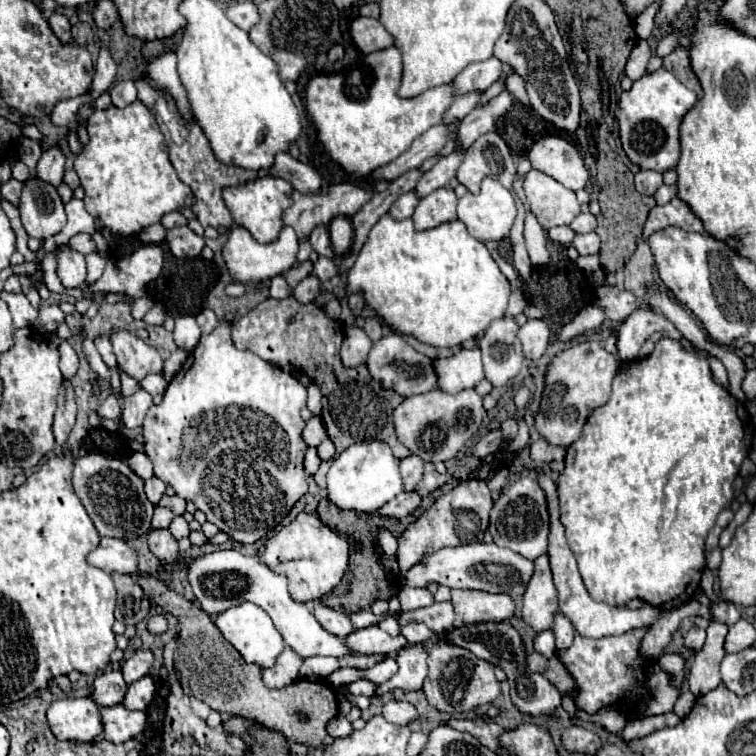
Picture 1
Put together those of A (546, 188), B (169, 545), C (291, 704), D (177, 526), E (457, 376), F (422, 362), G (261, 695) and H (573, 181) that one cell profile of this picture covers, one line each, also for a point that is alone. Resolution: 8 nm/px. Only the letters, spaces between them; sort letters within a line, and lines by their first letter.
A
B
C G
D
E
F
H

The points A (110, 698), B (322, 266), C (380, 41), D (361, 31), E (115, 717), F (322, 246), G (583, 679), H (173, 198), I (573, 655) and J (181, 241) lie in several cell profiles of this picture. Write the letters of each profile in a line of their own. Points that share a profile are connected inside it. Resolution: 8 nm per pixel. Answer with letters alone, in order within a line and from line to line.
A
B
C D
E
F
G I
H
J

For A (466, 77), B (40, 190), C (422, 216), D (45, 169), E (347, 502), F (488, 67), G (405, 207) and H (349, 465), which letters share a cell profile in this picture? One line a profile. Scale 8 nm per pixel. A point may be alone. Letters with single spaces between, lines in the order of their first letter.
A F
B
C
D
E H
G

